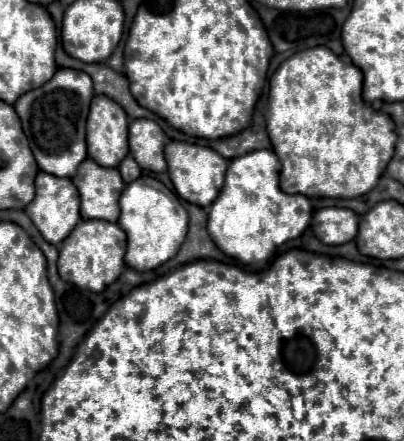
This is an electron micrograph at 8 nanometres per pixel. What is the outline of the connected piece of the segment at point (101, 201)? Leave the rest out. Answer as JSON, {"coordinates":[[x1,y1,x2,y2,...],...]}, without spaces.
{"coordinates":[[86,158,76,176,72,178,80,192,80,214,82,218,100,218,116,222,120,216,118,198,124,188,122,176,116,168,104,168,94,160]]}

